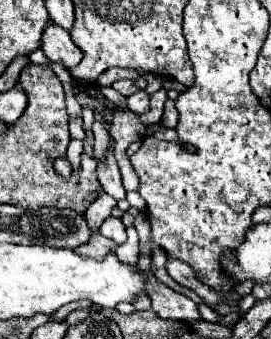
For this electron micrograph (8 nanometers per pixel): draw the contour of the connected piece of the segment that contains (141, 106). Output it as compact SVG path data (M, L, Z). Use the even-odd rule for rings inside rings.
M138 90L136 94L128 96L128 108L130 108L134 114L144 114L144 112L148 112L148 102L150 102L150 96L146 94L146 90Z

